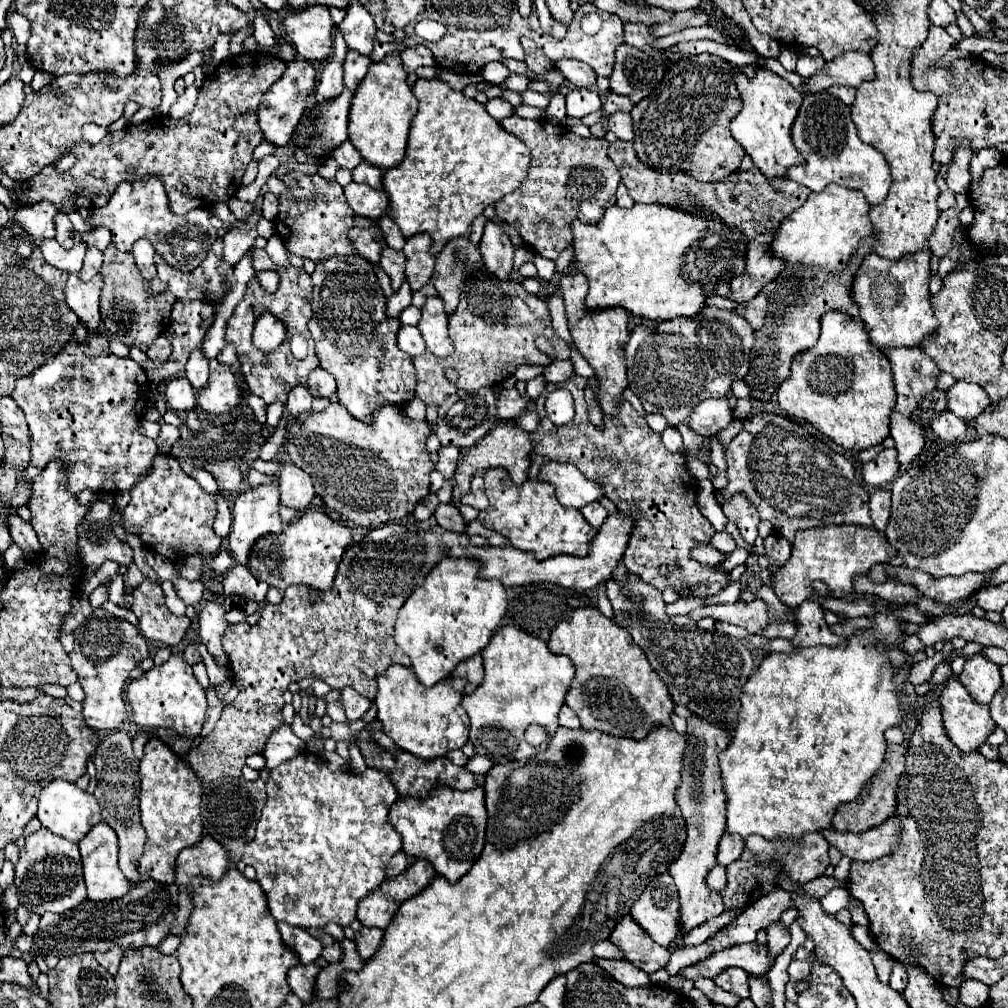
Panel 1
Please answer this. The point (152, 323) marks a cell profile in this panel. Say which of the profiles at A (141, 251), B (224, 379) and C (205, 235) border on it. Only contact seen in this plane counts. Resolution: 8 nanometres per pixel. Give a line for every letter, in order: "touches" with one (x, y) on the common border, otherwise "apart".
A: touches (138, 267)
B: apart
C: touches (119, 249)

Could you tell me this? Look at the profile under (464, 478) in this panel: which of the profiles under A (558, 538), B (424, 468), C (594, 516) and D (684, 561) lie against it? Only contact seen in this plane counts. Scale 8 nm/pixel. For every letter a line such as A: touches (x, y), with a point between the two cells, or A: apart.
A: touches (508, 475)
B: apart
C: apart
D: touches (532, 447)

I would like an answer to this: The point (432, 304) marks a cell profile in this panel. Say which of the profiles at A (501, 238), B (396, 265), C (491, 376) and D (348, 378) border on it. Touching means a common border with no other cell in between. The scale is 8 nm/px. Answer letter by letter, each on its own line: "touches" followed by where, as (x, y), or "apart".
A: apart
B: apart
C: touches (451, 340)
D: apart

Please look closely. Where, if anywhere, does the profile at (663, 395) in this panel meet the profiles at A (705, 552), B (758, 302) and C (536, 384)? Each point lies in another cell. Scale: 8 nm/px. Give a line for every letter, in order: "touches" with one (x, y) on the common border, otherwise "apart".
A: apart
B: touches (745, 319)
C: apart

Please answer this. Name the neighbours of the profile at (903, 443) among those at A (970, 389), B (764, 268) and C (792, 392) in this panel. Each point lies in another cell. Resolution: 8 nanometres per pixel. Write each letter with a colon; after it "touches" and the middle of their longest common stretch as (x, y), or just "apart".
A: apart
B: apart
C: touches (889, 422)

